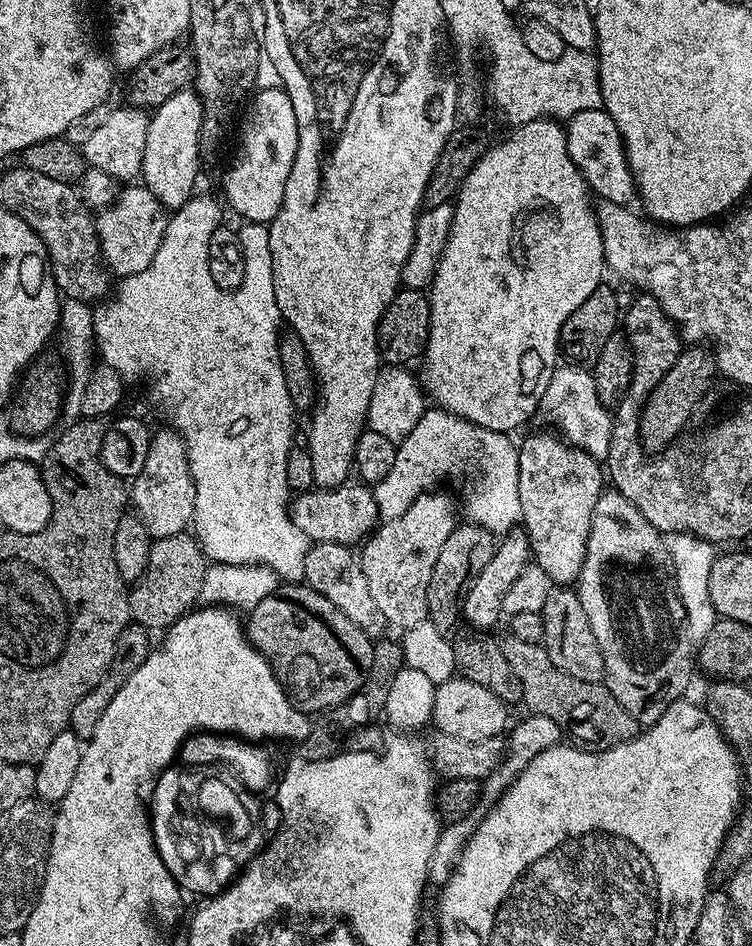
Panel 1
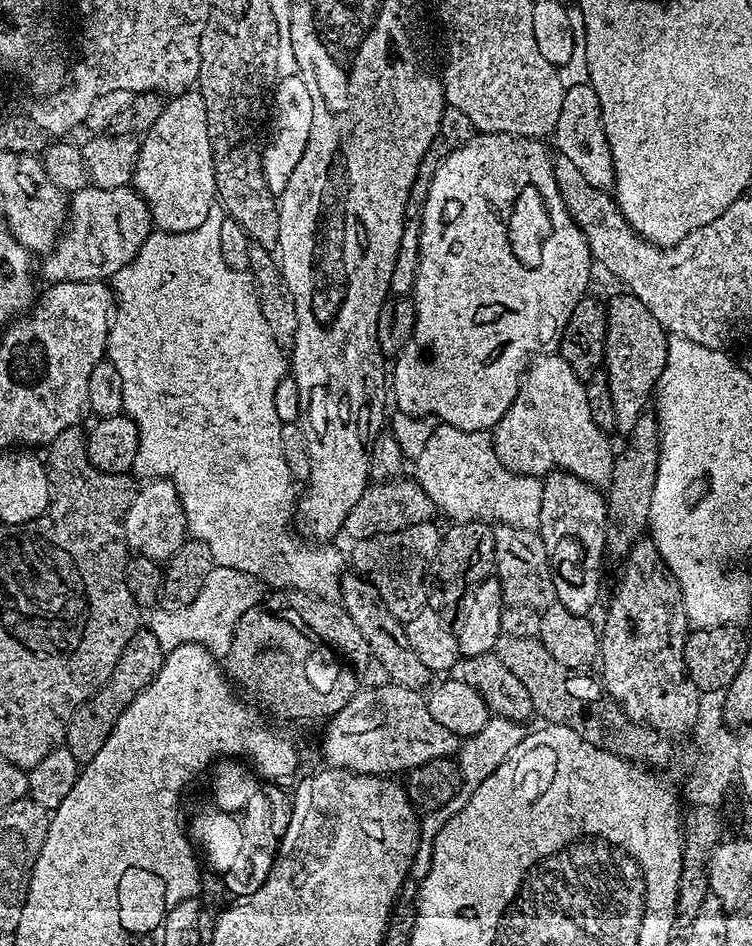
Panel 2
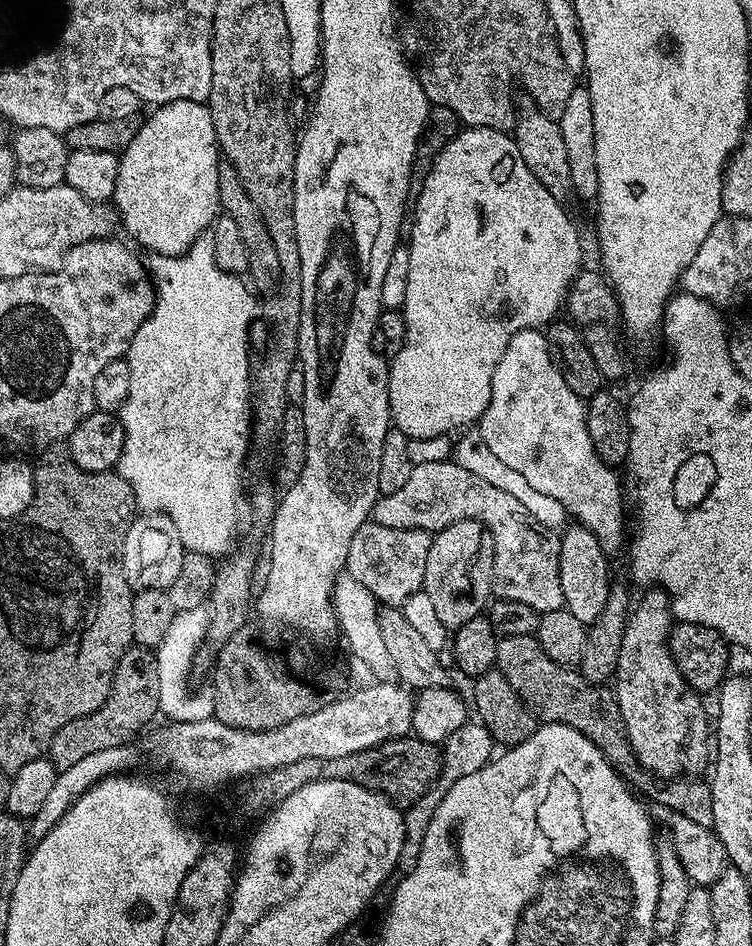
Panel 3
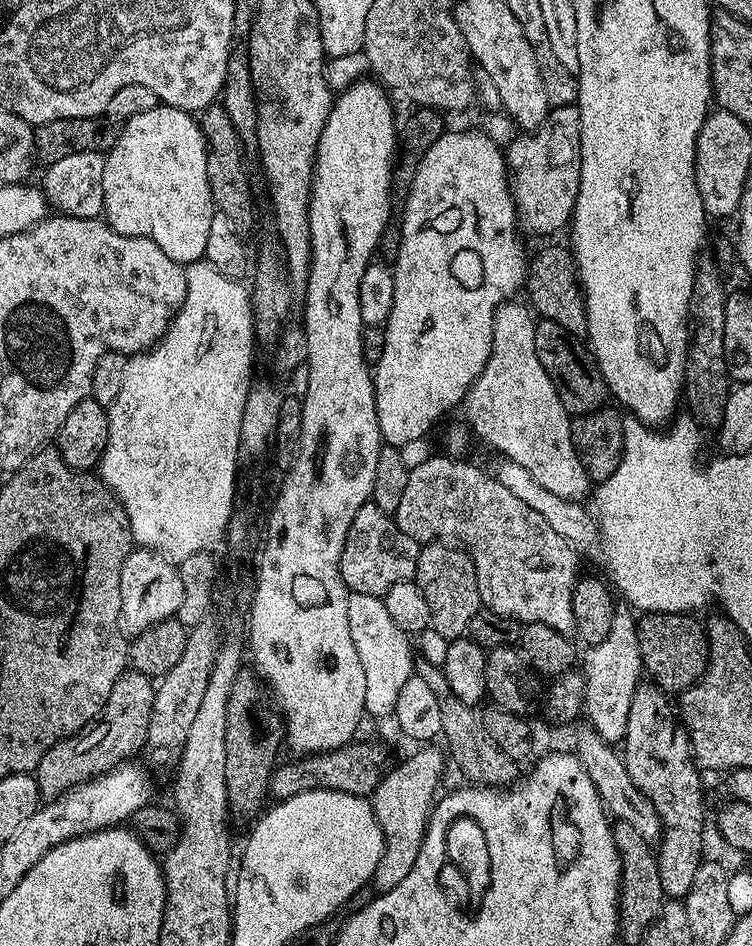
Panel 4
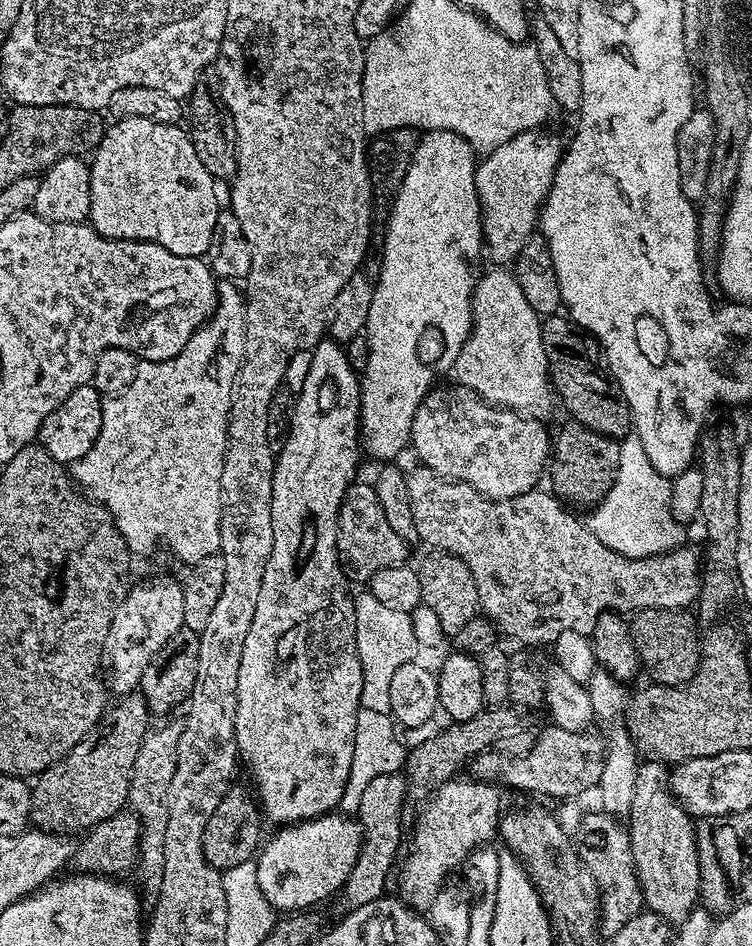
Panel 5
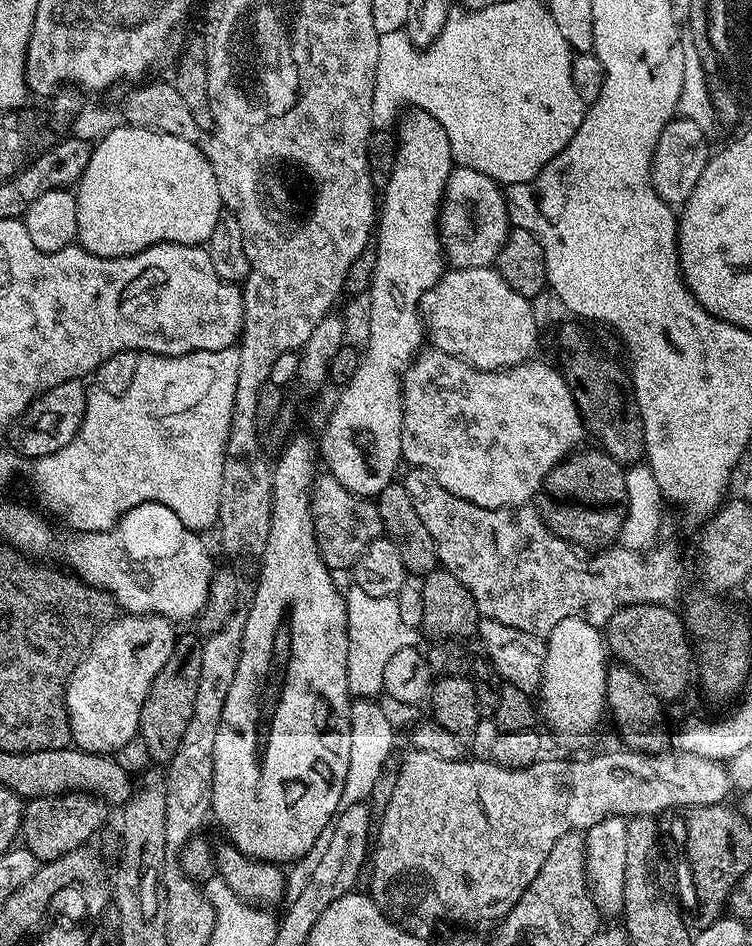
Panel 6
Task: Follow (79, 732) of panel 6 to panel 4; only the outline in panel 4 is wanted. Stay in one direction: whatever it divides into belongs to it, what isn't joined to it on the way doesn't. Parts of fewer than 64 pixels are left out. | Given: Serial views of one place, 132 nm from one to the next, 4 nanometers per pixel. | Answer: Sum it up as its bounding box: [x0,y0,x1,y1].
[120,547,182,634]

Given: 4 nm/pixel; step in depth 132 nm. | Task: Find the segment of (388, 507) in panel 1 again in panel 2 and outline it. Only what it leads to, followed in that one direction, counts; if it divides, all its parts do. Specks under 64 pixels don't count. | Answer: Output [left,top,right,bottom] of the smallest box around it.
[414,427,541,529]

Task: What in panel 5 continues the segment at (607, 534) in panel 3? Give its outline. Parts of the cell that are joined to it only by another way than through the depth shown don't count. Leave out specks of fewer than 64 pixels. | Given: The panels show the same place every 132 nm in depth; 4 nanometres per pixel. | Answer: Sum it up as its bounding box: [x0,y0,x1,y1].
[452,266,638,818]

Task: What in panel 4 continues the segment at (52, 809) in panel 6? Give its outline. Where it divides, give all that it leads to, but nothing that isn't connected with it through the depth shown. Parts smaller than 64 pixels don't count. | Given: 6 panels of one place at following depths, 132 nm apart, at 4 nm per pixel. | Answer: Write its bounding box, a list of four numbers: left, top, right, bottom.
[35,666,156,801]

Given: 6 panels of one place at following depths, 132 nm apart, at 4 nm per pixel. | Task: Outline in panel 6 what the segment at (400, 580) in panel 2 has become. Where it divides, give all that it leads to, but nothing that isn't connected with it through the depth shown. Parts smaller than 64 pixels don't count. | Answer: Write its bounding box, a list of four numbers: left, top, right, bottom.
[311,474,385,570]

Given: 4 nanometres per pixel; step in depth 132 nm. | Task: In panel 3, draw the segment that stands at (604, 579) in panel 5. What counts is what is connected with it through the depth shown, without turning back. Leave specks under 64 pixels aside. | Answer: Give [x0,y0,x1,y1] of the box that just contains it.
[371,459,564,613]

